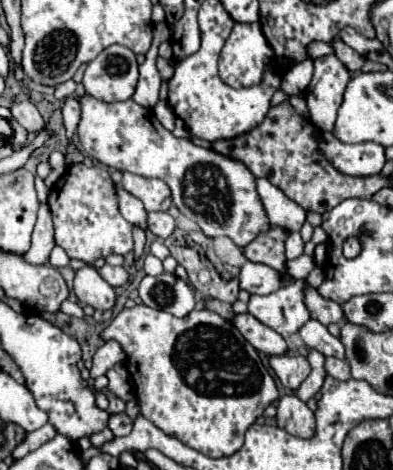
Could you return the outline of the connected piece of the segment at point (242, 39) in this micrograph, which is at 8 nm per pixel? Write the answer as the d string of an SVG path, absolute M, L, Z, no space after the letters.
M234 23L230 37L226 39L222 51L220 51L220 79L224 83L228 83L234 89L244 89L244 87L252 87L258 85L262 81L262 73L266 69L266 65L270 65L276 59L274 49L270 49L270 43L266 41L260 23Z

